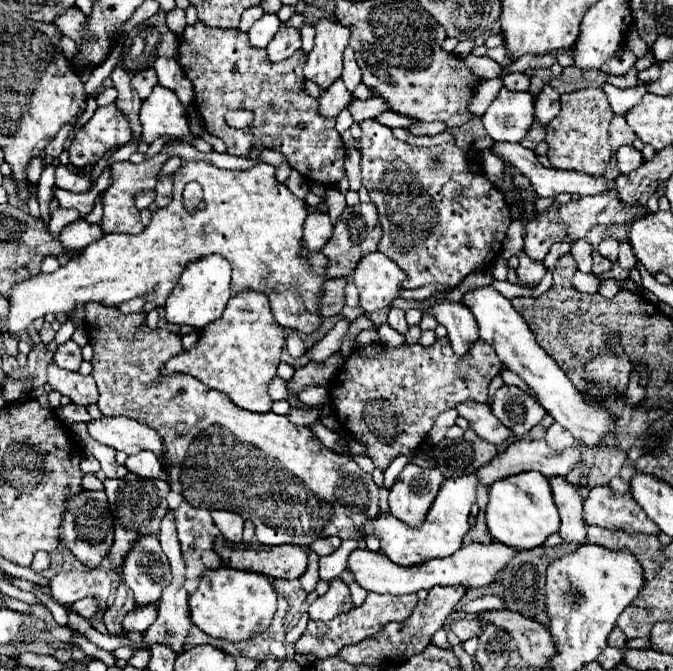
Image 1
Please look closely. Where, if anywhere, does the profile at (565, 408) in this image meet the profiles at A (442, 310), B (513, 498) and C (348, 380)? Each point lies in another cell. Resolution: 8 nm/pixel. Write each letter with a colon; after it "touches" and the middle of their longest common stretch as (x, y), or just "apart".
A: touches (473, 317)
B: apart
C: touches (493, 349)

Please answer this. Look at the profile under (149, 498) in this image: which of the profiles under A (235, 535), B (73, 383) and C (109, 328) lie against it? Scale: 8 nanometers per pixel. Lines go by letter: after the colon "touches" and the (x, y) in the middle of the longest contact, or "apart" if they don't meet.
A: apart
B: apart
C: touches (168, 483)

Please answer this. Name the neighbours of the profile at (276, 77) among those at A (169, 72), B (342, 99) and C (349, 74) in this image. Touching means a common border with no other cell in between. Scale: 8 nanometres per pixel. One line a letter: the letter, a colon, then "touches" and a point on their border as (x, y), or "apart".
A: touches (189, 79)
B: touches (322, 115)
C: apart

